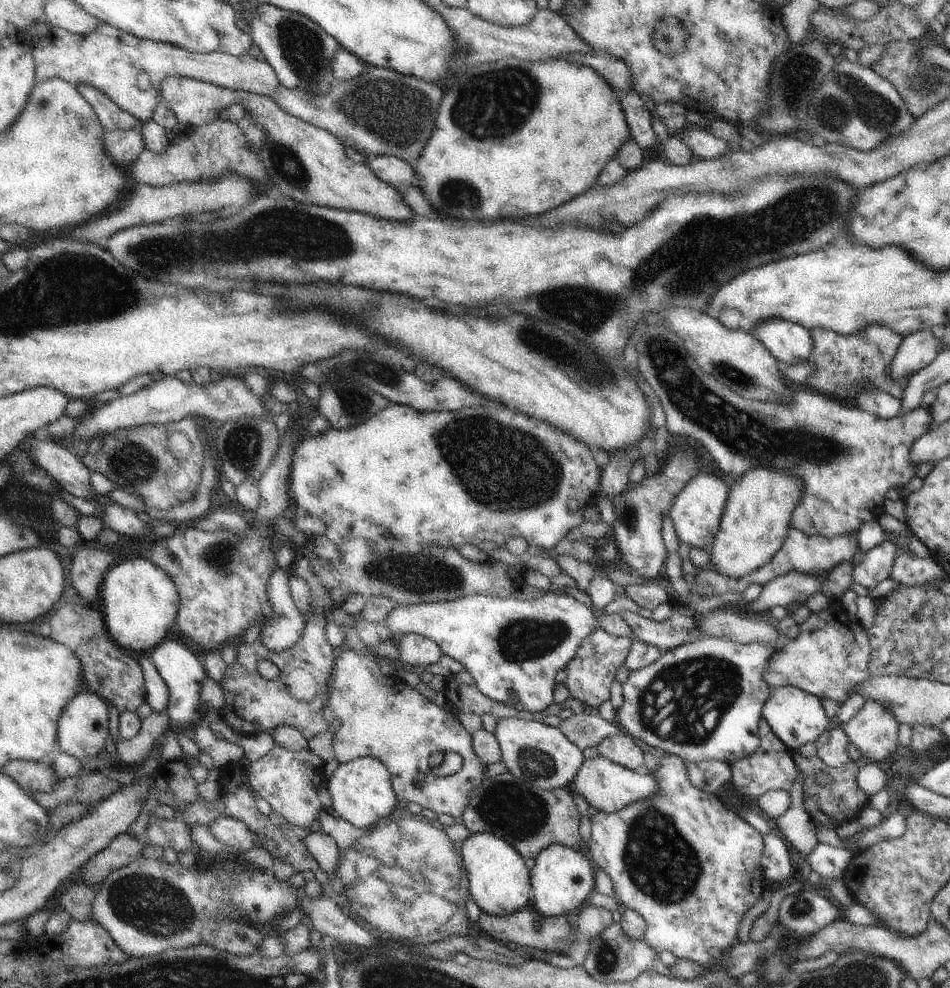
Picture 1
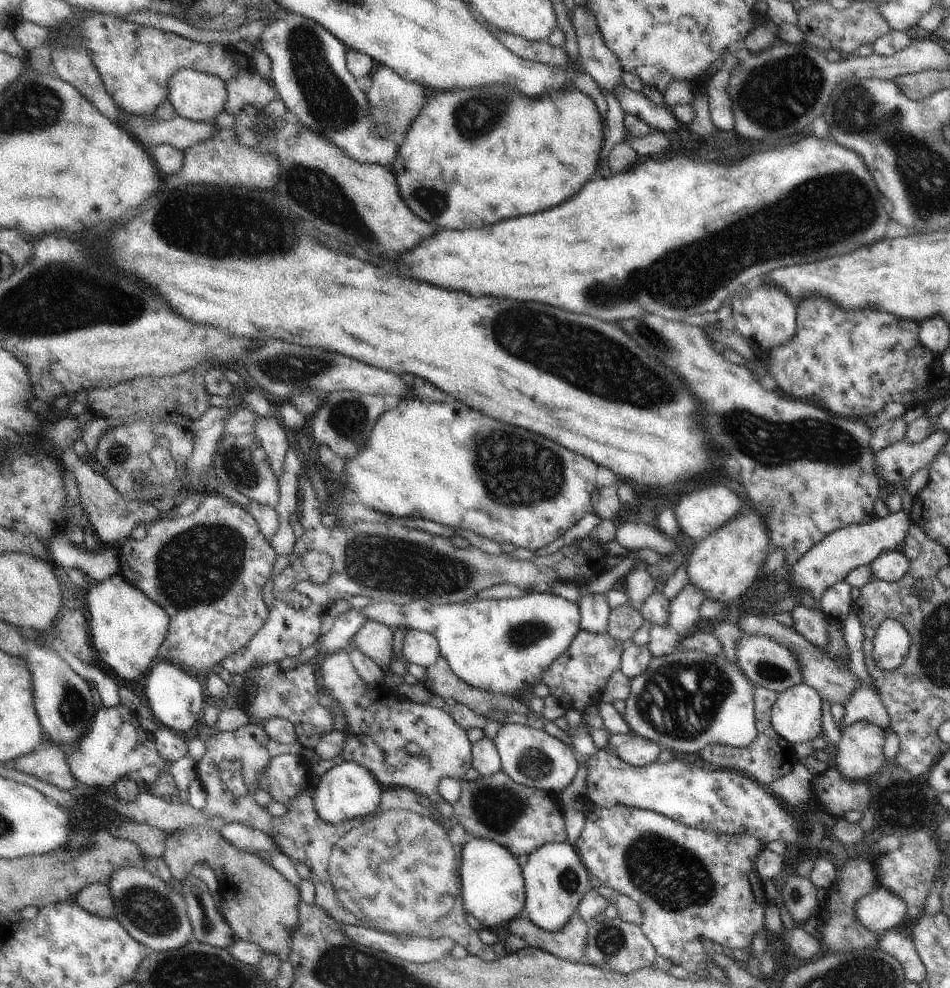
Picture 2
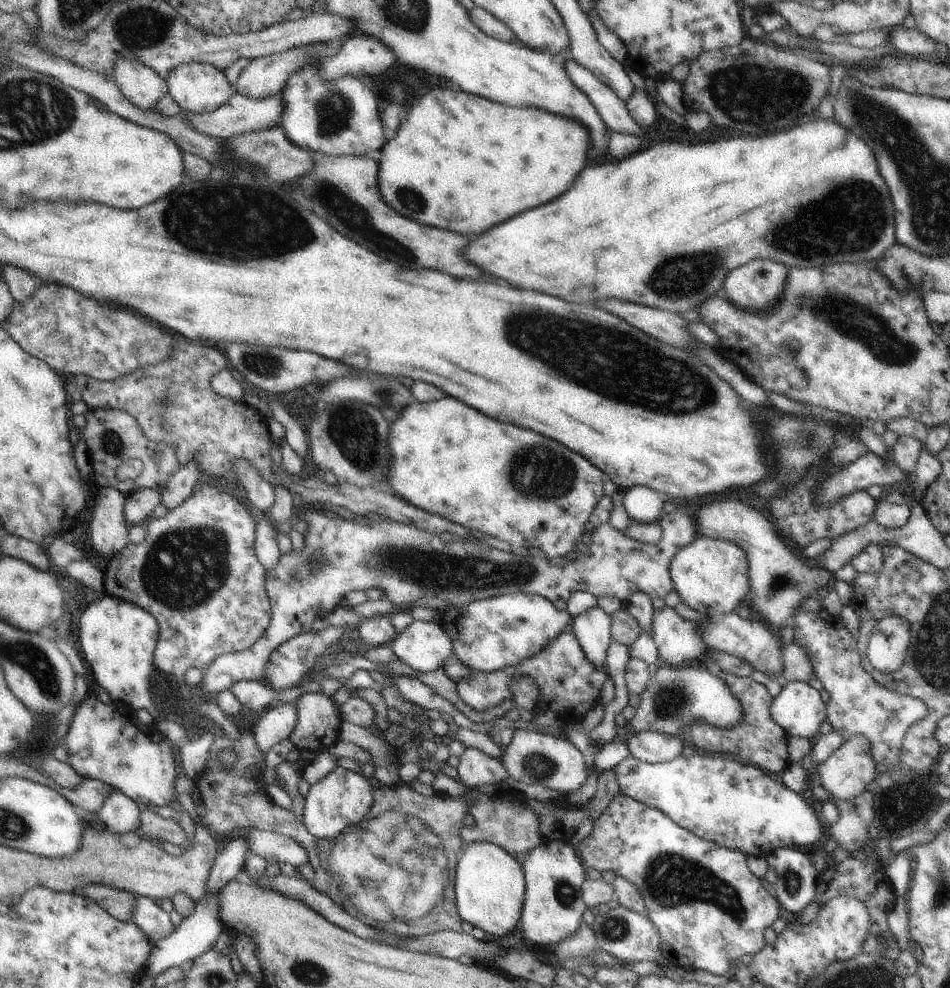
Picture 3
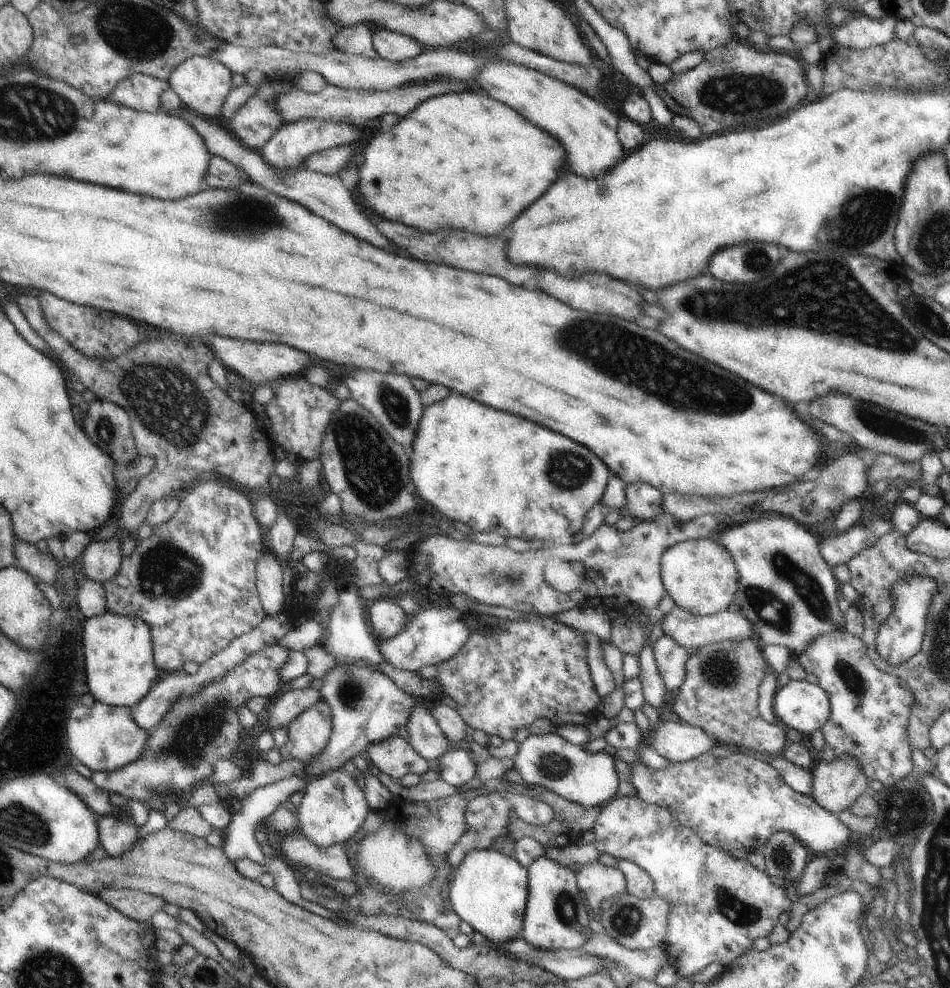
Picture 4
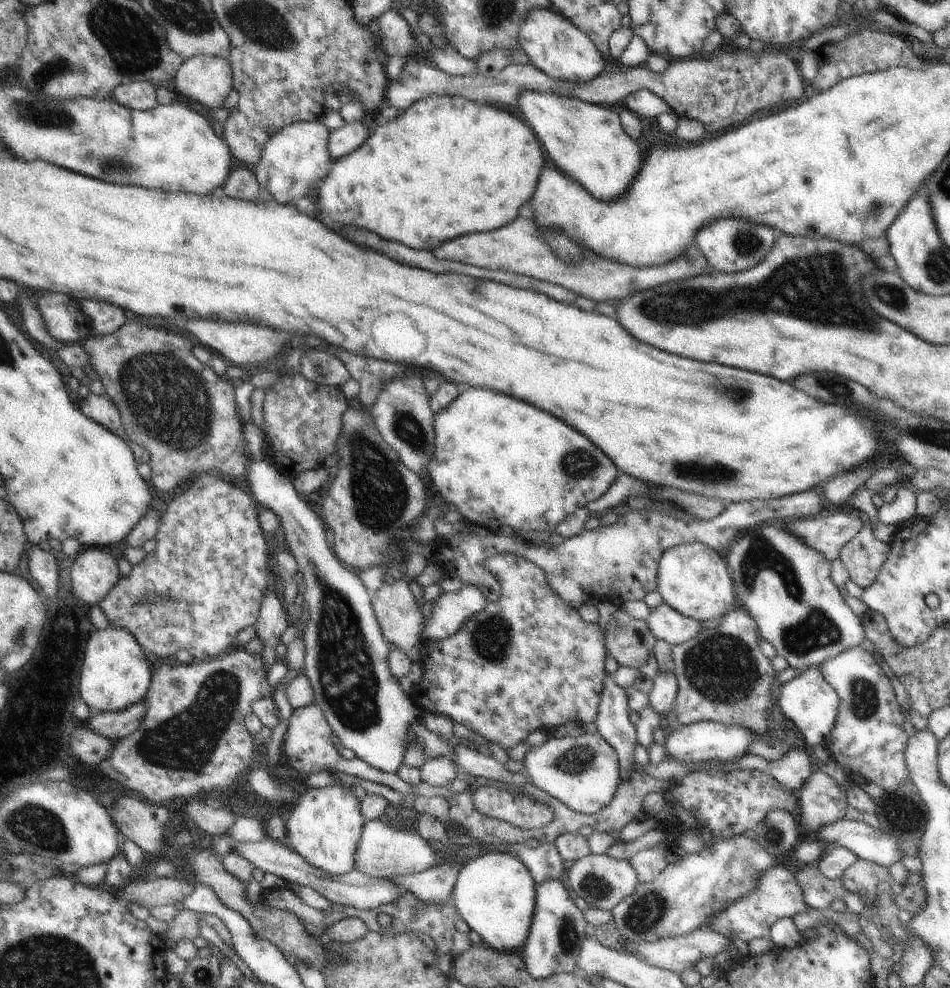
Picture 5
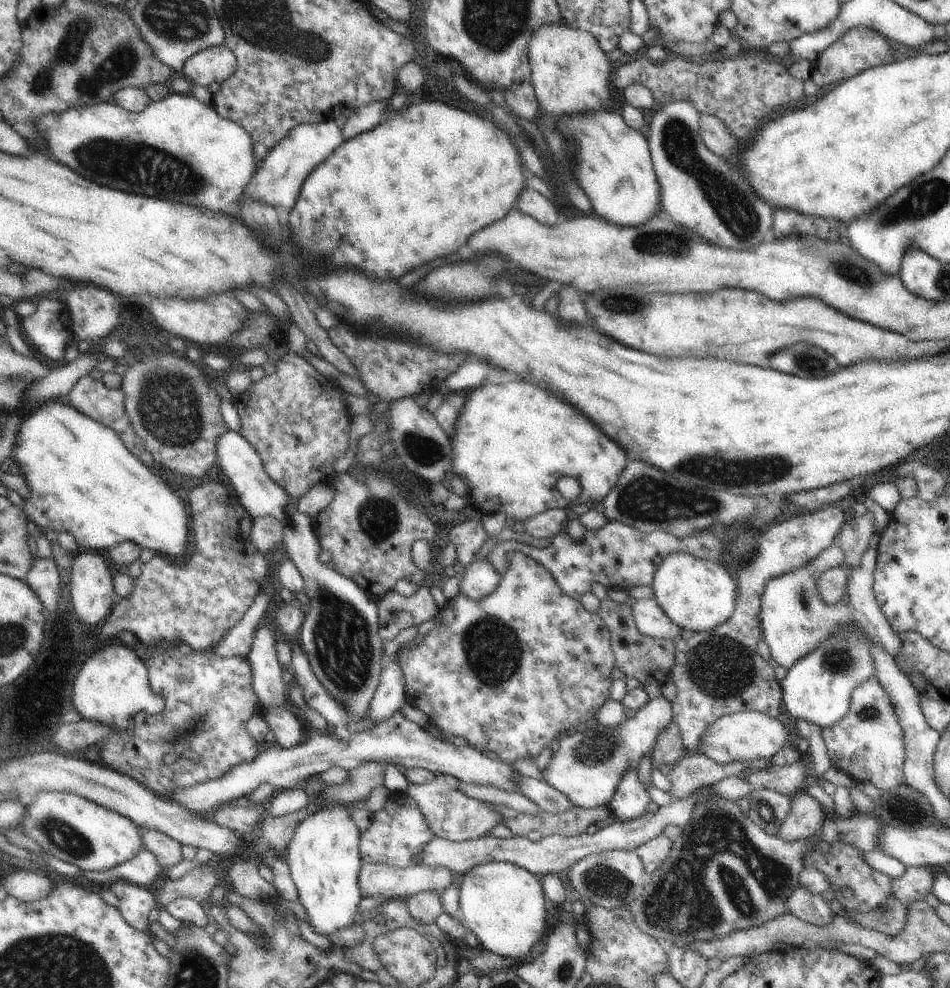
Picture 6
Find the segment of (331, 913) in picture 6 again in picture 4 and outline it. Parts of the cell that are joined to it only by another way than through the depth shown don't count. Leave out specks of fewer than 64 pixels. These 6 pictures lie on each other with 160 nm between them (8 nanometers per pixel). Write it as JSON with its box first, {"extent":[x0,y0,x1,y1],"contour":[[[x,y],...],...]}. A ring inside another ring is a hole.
{"extent":[298,770,371,848],"contour":[[[336,770],[311,782],[298,810],[298,828],[315,847],[331,848],[336,844],[350,845],[351,838],[360,830],[371,812],[365,793],[358,782],[344,770]]]}

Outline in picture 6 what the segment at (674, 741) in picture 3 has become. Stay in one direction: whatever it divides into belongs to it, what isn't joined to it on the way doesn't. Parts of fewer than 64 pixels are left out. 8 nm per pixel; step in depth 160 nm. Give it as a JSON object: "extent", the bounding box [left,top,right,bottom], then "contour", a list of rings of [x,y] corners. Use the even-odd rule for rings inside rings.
{"extent":[696,711,788,765],"contour":[[[740,711],[716,719],[701,734],[696,752],[706,755],[718,764],[725,765],[734,761],[770,760],[783,746],[788,746],[788,729],[778,719],[758,711]]]}

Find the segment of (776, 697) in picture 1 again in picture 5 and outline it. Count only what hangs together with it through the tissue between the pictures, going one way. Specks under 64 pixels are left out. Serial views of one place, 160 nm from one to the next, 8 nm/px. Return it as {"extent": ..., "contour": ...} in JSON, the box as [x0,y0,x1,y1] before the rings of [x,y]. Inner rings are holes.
{"extent":[778,666,839,746],"contour":[[[819,666],[803,670],[802,674],[781,686],[778,692],[780,710],[798,727],[810,746],[825,742],[834,726],[839,707],[838,693],[824,680]]]}

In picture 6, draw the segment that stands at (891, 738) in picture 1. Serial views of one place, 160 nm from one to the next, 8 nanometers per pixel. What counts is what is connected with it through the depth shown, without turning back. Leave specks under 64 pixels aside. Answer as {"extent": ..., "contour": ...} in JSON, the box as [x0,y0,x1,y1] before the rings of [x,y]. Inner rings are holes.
{"extent":[778,786,827,842],"contour":[[[807,786],[791,798],[791,809],[779,828],[778,838],[788,842],[807,839],[821,830],[827,815],[822,804],[807,791]]]}

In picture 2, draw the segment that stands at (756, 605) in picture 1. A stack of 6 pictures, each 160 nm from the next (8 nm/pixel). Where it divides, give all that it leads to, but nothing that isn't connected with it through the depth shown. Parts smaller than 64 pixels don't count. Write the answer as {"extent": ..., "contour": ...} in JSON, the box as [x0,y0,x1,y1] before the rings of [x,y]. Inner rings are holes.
{"extent":[785,510,909,600],"contour":[[[901,510],[882,519],[876,517],[863,525],[852,525],[837,530],[814,545],[792,565],[785,578],[790,582],[790,588],[807,589],[815,600],[821,600],[827,588],[843,581],[857,566],[871,563],[882,551],[900,550],[904,545],[909,523],[909,515]]]}

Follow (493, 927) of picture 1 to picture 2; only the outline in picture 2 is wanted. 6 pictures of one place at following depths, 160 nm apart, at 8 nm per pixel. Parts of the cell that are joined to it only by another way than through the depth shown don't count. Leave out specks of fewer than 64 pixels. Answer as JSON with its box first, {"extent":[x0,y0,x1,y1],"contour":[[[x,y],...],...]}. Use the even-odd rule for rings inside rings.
{"extent":[501,912,590,963],"contour":[[[576,912],[568,919],[567,925],[562,930],[554,932],[544,931],[538,925],[532,923],[525,913],[522,913],[518,918],[506,924],[506,926],[502,926],[501,933],[503,935],[515,934],[518,938],[525,940],[530,947],[536,947],[557,956],[559,959],[575,963],[582,961],[584,956],[589,927],[590,925],[586,924]]]}

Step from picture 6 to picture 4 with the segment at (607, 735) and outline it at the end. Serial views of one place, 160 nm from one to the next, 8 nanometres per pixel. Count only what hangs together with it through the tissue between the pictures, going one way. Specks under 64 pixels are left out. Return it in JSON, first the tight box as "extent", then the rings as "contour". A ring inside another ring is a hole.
{"extent":[513,636,690,808],"contour":[[[670,636],[658,638],[653,647],[658,674],[664,682],[667,692],[677,692],[684,683],[686,675],[686,660],[690,658],[690,651],[674,642]],[[557,733],[531,735],[519,745],[513,768],[522,776],[522,782],[532,787],[541,786],[582,808],[596,808],[608,804],[618,791],[618,772],[613,751],[602,746],[596,749],[580,748],[564,740]]]}

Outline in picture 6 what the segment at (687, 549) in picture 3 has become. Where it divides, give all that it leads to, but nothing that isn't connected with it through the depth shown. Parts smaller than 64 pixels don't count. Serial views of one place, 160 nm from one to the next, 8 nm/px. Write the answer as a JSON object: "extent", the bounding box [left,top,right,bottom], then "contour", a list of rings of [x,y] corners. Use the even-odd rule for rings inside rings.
{"extent":[652,552,737,633],"contour":[[[685,552],[669,554],[660,563],[653,576],[652,588],[656,602],[670,620],[695,633],[714,630],[724,624],[732,616],[737,599],[736,582],[720,563]]]}

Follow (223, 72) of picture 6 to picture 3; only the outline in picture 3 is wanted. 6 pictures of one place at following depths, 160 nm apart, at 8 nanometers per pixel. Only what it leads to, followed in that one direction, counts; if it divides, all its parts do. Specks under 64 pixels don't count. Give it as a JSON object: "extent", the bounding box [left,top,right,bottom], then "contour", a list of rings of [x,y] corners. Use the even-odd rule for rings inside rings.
{"extent":[167,63,235,115],"contour":[[[182,63],[167,76],[167,93],[176,100],[181,110],[205,115],[218,110],[226,104],[235,93],[223,71],[208,63]]]}

